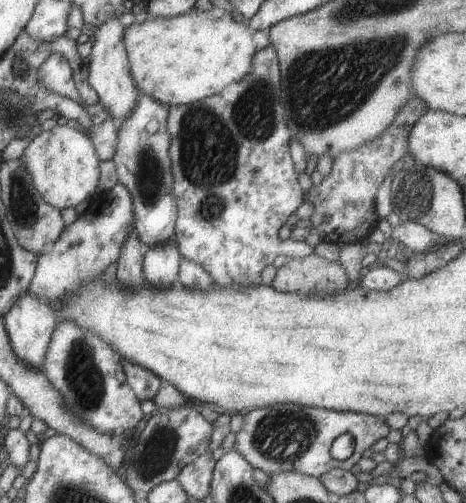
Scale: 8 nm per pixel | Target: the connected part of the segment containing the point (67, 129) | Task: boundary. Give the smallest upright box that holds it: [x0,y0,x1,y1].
[21,122,100,211]

